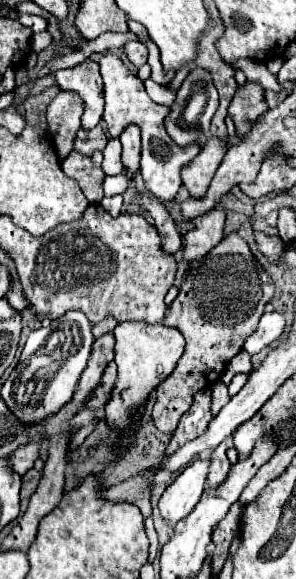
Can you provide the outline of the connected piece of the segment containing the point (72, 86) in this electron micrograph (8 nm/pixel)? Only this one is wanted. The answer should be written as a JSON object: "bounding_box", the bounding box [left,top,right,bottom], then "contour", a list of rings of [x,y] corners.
{"bounding_box":[56,59,104,129],"contour":[[[92,59],[82,61],[74,69],[56,71],[56,83],[60,91],[74,91],[84,101],[82,129],[94,129],[102,121],[104,111],[104,91],[98,73],[98,63]]]}

